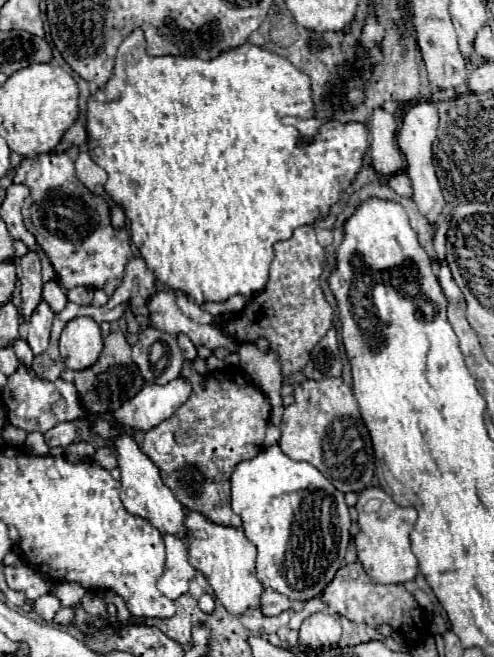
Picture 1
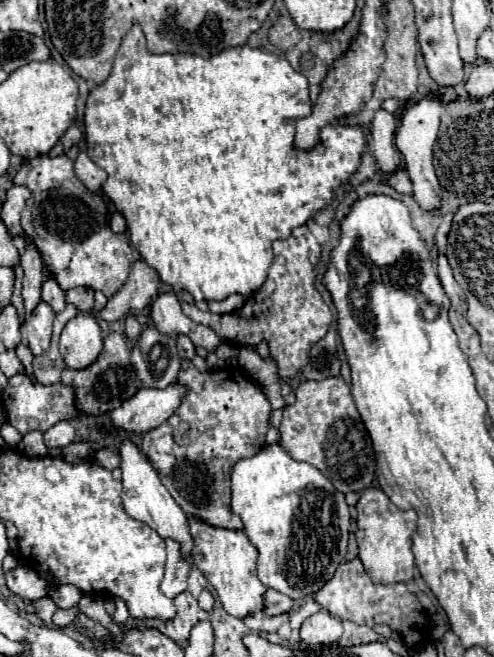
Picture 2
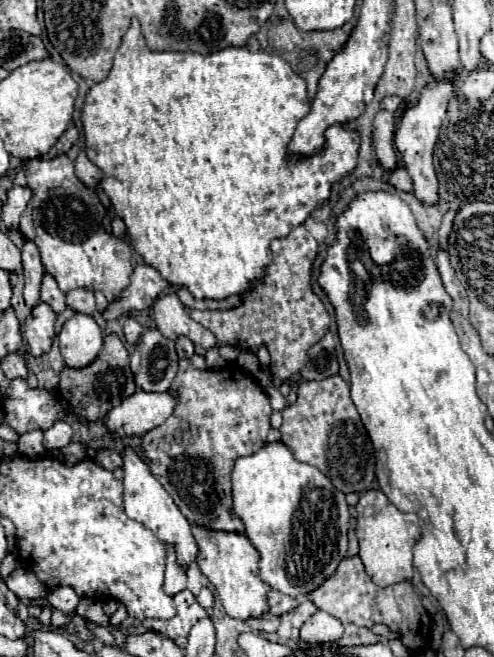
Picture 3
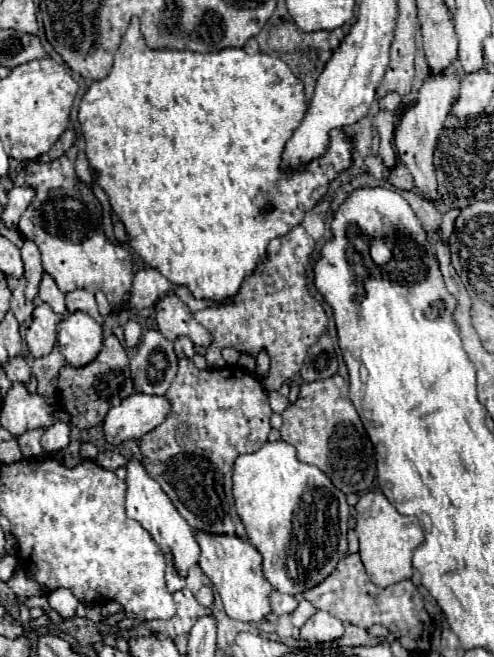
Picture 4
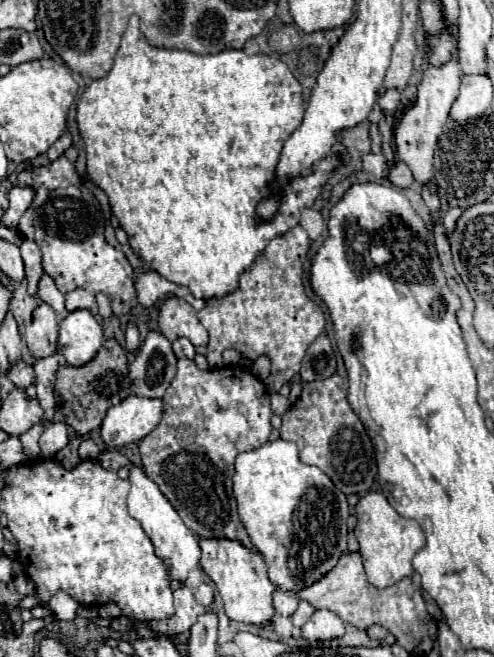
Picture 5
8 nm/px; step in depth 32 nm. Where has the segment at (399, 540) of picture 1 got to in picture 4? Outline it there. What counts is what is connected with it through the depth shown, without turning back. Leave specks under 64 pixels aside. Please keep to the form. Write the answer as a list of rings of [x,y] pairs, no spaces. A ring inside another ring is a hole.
[[[370,490],[364,496],[360,496],[356,510],[358,510],[356,536],[360,540],[360,558],[370,580],[376,586],[386,588],[406,578],[412,578],[414,574],[412,552],[424,540],[424,534],[416,516],[404,516],[396,512],[396,508],[388,502],[384,494],[380,494],[380,490]]]

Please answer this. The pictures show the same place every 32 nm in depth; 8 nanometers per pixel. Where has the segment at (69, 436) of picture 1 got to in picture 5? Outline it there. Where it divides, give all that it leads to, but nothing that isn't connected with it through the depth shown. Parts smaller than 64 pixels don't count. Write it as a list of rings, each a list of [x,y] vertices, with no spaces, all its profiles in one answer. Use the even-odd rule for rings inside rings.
[[[62,422],[48,424],[44,428],[42,438],[40,438],[40,448],[42,448],[40,458],[52,458],[66,444],[68,444],[68,426],[62,424]]]

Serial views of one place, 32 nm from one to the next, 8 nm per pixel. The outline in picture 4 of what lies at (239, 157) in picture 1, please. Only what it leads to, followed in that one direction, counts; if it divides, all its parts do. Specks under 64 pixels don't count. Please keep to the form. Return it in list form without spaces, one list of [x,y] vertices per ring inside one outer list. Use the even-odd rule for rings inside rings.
[[[134,16],[130,22],[130,28],[122,36],[122,44],[116,50],[114,66],[110,74],[104,80],[94,82],[88,92],[82,98],[78,120],[82,126],[82,134],[86,140],[86,156],[90,166],[96,170],[96,184],[104,188],[104,192],[110,198],[112,210],[122,220],[128,232],[128,244],[130,248],[146,262],[146,266],[156,268],[166,280],[170,280],[176,286],[186,286],[194,298],[212,298],[212,300],[226,300],[234,296],[244,278],[250,276],[262,262],[268,260],[268,242],[288,234],[294,226],[298,226],[304,220],[304,214],[310,212],[324,196],[330,186],[330,182],[348,170],[352,166],[352,154],[354,144],[348,140],[348,136],[334,128],[330,132],[330,144],[328,150],[319,159],[310,162],[302,168],[282,168],[282,152],[284,144],[290,140],[292,132],[304,118],[308,106],[304,98],[304,84],[300,78],[294,76],[294,72],[288,68],[288,64],[276,56],[258,52],[258,54],[246,54],[242,48],[224,48],[214,54],[198,54],[198,52],[178,52],[178,50],[150,50],[144,42],[144,36],[140,32],[140,22]]]

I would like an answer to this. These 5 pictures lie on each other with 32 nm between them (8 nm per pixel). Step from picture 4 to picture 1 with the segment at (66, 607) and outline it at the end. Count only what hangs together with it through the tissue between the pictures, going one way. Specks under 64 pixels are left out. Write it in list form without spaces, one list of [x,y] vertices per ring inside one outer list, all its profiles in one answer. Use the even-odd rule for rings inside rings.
[[[64,582],[64,584],[58,584],[52,594],[56,594],[64,606],[76,606],[84,594],[88,594],[90,590],[84,588],[82,584],[76,584],[76,582]]]

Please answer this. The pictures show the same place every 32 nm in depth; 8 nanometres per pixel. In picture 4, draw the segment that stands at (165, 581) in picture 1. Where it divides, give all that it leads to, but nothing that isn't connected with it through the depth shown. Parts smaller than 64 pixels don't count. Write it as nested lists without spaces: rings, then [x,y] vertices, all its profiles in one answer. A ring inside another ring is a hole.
[[[168,556],[168,560],[166,560],[166,588],[168,588],[168,592],[178,592],[178,590],[182,590],[184,586],[186,586],[186,578],[182,578],[180,574],[178,574],[178,570],[174,568],[174,564],[172,564],[172,556]]]

